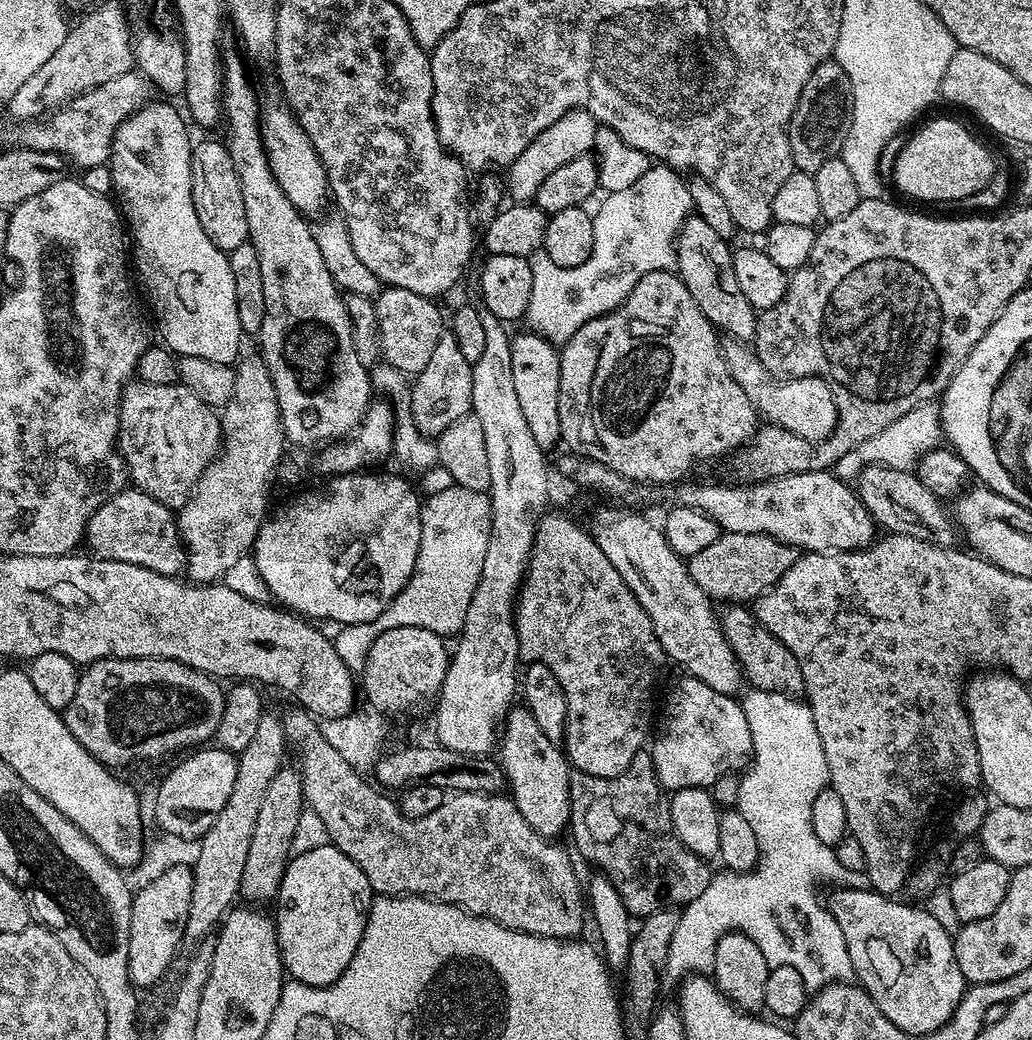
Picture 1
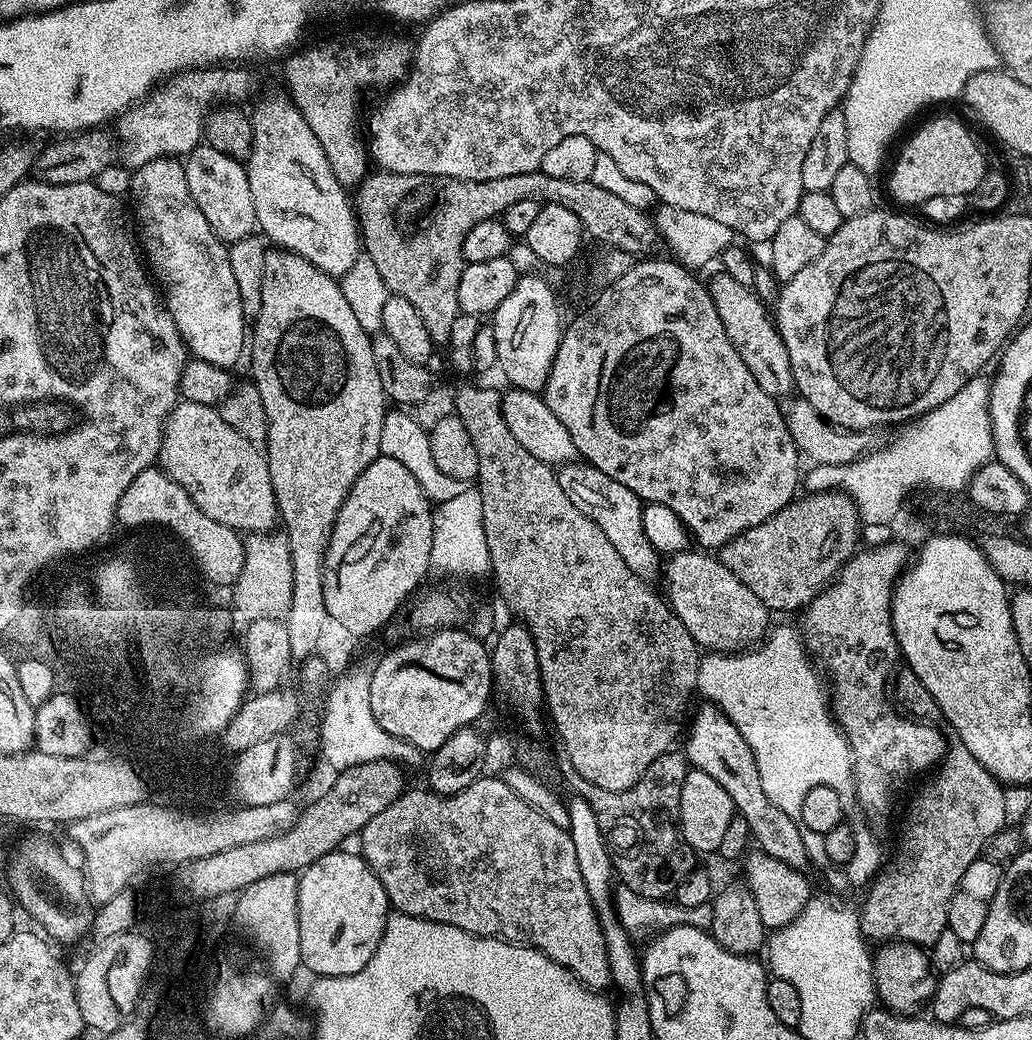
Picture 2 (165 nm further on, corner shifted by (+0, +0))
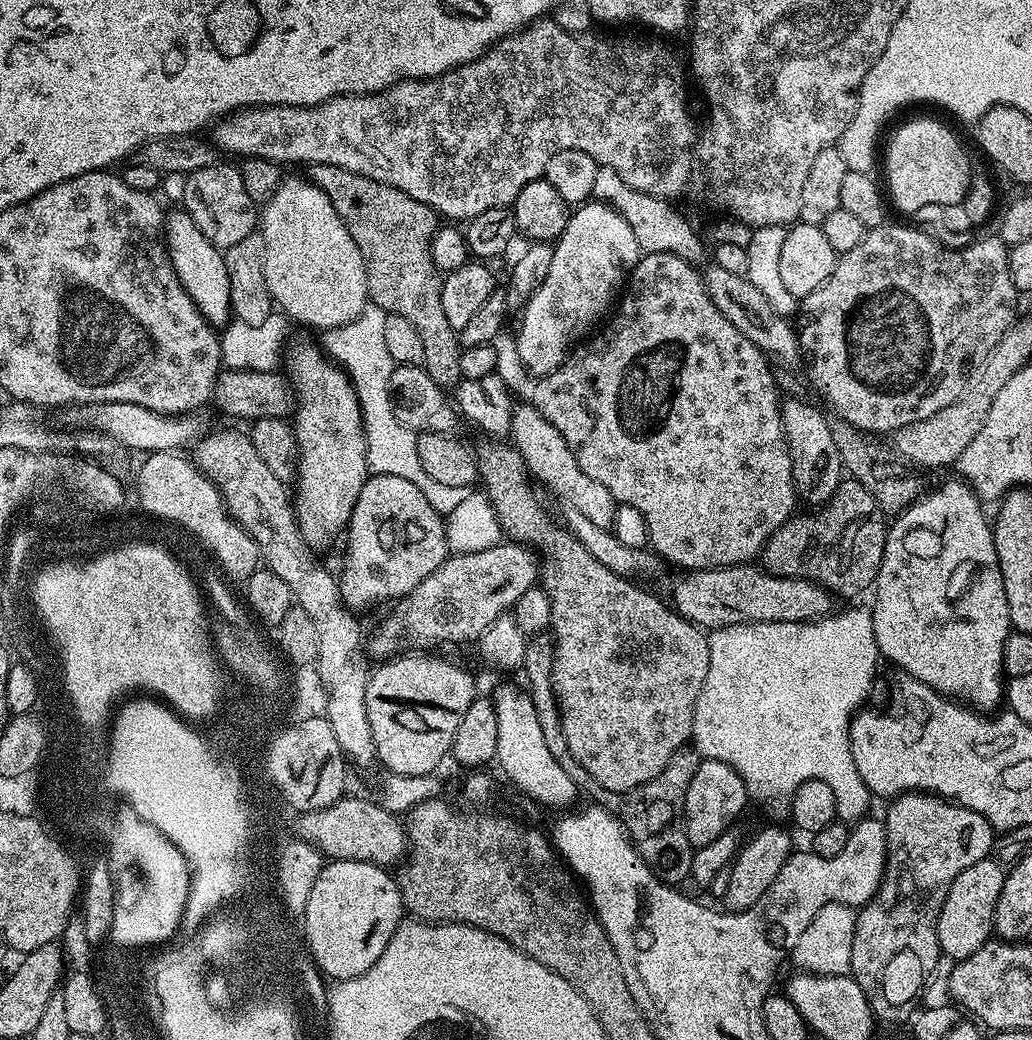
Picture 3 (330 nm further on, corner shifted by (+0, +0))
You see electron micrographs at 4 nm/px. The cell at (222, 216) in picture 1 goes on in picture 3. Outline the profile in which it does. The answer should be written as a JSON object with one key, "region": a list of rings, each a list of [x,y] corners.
{"region":[[[217,162],[197,172],[189,172],[186,182],[186,194],[182,201],[183,211],[194,218],[194,226],[210,238],[210,242],[221,250],[234,246],[234,242],[242,242],[246,234],[257,231],[258,208],[246,194],[246,186],[242,186],[239,167],[231,168],[228,164]]]}

